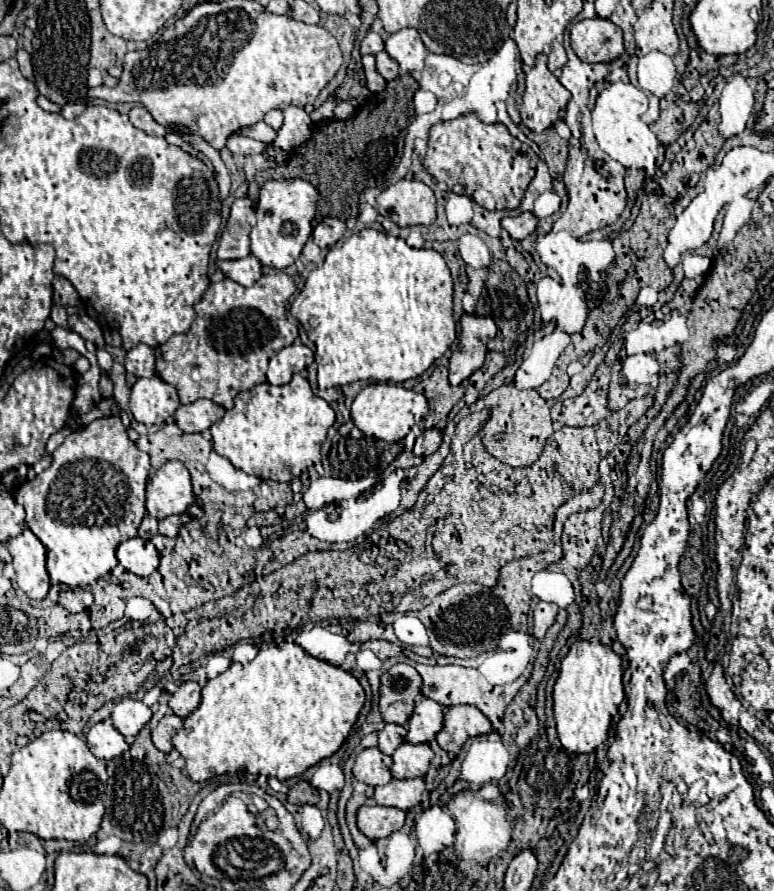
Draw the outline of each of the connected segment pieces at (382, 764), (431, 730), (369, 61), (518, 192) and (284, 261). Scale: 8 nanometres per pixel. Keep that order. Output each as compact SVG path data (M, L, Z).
M377 747L365 749L363 753L359 753L355 765L353 765L353 775L371 785L371 787L379 787L379 785L387 785L393 777L391 777L391 757L381 753Z
M419 697L415 703L413 717L407 725L407 743L431 743L437 733L443 729L443 707L433 699Z
M374 55L362 56L363 70L366 77L366 86L372 92L381 92L386 87L386 80L377 72Z
M461 115L453 121L435 123L429 131L429 149L423 167L443 181L449 191L471 197L487 211L519 209L525 187L531 183L537 165L537 153L513 137L503 123L485 125L477 115Z
M303 179L267 181L259 193L257 225L251 229L251 253L267 267L283 269L293 265L293 261L301 255L301 249L313 231L311 219L315 217L315 207L317 207L317 189L309 181Z

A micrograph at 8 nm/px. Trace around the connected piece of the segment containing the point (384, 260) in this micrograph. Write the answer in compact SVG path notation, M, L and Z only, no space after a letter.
M363 229L363 231L353 233L349 239L341 241L335 247L329 249L323 265L311 271L311 275L305 281L303 291L295 297L289 311L305 327L309 339L315 343L315 362L319 365L319 389L341 387L341 385L347 385L347 383L353 383L353 381L393 381L393 383L403 383L403 381L417 379L419 375L423 375L433 365L433 361L437 361L453 345L457 335L455 335L451 297L453 297L453 281L451 281L449 267L447 267L445 259L435 249L413 249L401 237L391 237L391 235L375 231L375 229Z

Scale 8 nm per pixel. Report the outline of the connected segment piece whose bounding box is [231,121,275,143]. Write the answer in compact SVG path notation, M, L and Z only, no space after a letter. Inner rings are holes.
M259 121L259 123L255 123L255 125L237 129L235 133L231 133L231 137L233 137L233 135L243 135L243 137L251 137L251 139L261 139L261 141L267 143L267 141L273 141L275 131L273 131L269 125L265 125L263 121Z

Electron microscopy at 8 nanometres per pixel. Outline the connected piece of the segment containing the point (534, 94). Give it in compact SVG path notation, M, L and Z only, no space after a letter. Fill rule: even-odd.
M537 55L537 63L527 73L527 89L521 105L521 121L533 131L541 133L555 125L559 111L565 109L571 93L547 69L545 55Z

